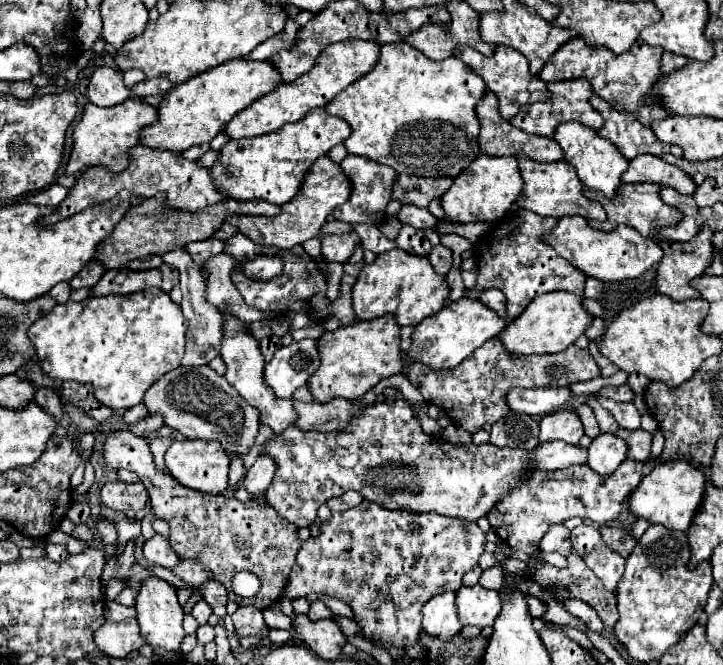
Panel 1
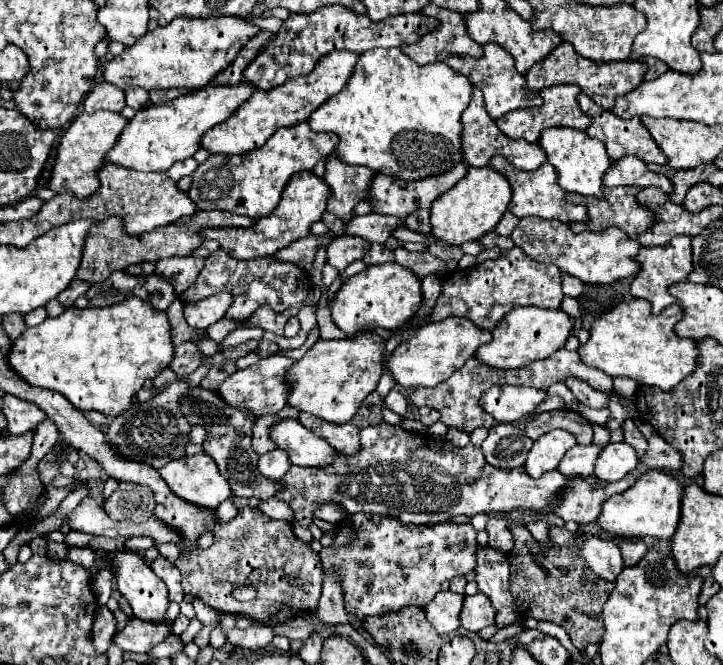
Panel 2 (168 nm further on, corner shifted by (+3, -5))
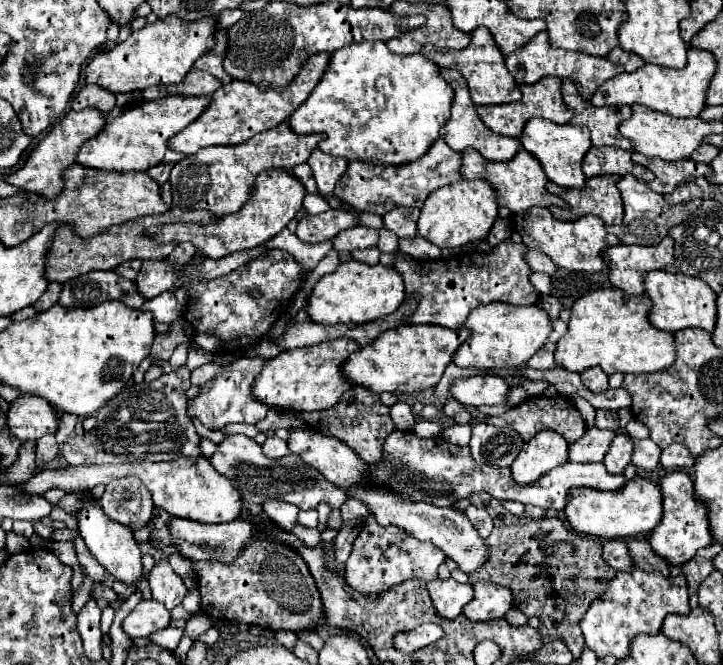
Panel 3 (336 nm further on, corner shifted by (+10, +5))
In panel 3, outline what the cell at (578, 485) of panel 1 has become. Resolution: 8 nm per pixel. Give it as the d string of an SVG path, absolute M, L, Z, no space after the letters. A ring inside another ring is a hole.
M468 506L464 510L464 514L472 522L472 526L478 530L478 534L482 538L488 538L488 534L492 532L492 518L486 514L486 510L480 510L476 506Z

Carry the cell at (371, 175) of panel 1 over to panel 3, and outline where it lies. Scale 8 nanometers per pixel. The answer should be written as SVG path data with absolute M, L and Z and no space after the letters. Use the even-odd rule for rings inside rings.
M314 150L310 154L308 164L310 164L312 174L316 178L320 194L332 194L336 182L342 178L342 174L348 168L348 162L344 158L336 158L336 156L324 154L320 150Z

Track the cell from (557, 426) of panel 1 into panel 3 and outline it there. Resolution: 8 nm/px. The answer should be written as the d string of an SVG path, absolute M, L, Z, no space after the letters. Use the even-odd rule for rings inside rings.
M542 430L526 442L512 464L512 478L520 486L536 482L542 474L568 462L568 442L554 430Z

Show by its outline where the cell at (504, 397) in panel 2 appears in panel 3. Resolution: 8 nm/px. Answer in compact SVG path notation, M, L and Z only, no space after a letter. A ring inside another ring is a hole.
M470 376L454 380L450 386L450 396L464 406L478 408L482 404L492 406L506 402L508 388L510 386L504 382L502 376Z

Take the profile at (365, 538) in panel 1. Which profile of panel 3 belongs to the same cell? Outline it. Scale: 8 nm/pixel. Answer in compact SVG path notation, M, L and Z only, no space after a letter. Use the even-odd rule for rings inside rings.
M368 516L364 530L358 534L354 542L354 550L346 562L344 576L346 576L346 582L358 592L378 594L408 578L422 578L422 580L438 578L436 570L444 560L446 556L432 542L420 542L396 526L382 528L374 520L374 516Z

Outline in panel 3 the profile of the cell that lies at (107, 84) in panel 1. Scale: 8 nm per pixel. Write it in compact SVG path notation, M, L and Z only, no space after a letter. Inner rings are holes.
M86 84L76 98L72 100L72 110L84 110L84 108L96 108L100 110L104 116L114 108L116 98L114 94L110 94L108 90L96 86L96 84Z

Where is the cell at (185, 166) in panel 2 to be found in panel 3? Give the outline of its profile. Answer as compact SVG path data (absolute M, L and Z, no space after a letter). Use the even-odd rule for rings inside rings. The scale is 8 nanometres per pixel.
M160 162L158 166L152 166L150 170L146 170L146 174L148 174L150 178L154 178L154 182L158 182L158 184L162 186L162 184L168 180L170 170L172 170L172 164L164 164L164 162Z

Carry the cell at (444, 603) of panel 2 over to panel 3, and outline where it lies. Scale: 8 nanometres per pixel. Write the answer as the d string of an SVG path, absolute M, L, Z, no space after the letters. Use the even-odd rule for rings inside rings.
M436 578L434 582L428 582L428 592L438 616L448 620L460 616L462 608L474 596L474 588L470 584L460 584L454 578L448 578L448 580Z

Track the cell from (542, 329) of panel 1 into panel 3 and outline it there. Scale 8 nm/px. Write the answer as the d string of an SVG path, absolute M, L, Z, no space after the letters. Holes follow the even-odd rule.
M486 304L478 306L470 312L470 318L466 318L464 328L470 330L470 336L460 346L460 350L454 354L452 364L460 368L516 368L526 364L548 340L548 334L552 332L552 322L544 310L538 306L512 306L512 304Z

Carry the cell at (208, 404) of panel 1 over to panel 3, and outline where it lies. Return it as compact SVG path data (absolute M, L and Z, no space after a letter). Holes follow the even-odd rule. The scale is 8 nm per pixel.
M240 434L228 436L222 444L218 444L218 452L210 458L210 462L220 474L224 474L238 488L242 500L246 502L264 504L270 500L280 500L280 502L296 504L300 510L312 510L320 502L328 502L332 508L340 508L348 498L340 488L330 484L310 464L304 464L302 458L298 458L296 454L270 460L262 454L262 448L258 442Z

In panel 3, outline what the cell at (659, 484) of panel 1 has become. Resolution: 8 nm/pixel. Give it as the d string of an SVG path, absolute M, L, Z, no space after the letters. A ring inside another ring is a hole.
M636 478L630 480L622 490L600 492L590 488L574 488L568 492L568 502L564 508L566 520L578 534L598 536L604 540L634 538L638 534L648 534L662 518L662 494L654 480Z

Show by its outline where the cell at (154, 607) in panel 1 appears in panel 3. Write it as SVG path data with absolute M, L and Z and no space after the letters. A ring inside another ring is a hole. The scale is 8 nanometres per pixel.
M90 496L82 508L76 514L78 518L78 532L82 536L82 540L86 542L88 550L92 552L92 556L120 582L138 586L138 580L142 578L142 562L140 562L140 548L138 542L134 540L134 534L128 526L122 526L118 522L114 522L112 518L106 518L102 506L98 506L98 498Z

